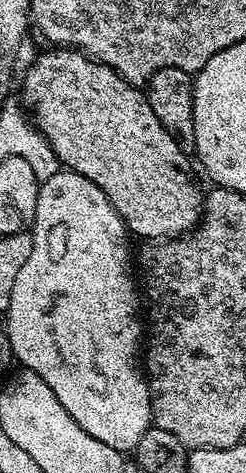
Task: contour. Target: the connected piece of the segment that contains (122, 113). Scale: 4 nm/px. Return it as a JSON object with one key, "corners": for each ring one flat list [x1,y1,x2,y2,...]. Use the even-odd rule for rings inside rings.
{"corners":[[52,48,49,54,40,54,32,62,32,67,24,74,24,94,22,93,23,103,26,105,27,113,30,115,32,122,35,123,37,129,40,130,42,136,49,142,54,150,54,155,60,161,61,167,67,168,74,173,80,173,87,180,93,181,105,193,106,199,117,210,118,216,121,217,127,229,133,235,137,234,140,238,156,238,155,240,171,240,181,237,190,230,196,228,200,215,204,213,205,195,200,194,200,186,196,183,196,178,192,175,192,166,188,163,189,155,182,148,178,148,178,144,174,140,174,136,170,136,170,132,166,132,166,128,162,128,162,124,158,120,158,116,154,116,154,108,150,108,148,103,148,95,141,87,131,86,121,74,114,72,114,68,110,68,106,64,96,61,95,58,88,57,80,50,71,48]]}

